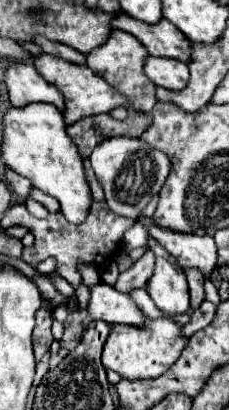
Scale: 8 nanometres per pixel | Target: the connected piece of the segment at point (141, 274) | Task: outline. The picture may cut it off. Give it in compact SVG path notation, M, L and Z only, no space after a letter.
M148 248L144 252L144 256L138 262L132 264L130 270L126 270L118 276L118 282L114 284L114 288L118 288L120 292L130 292L134 288L144 288L148 284L150 276L154 274L154 264L156 264L156 256Z

